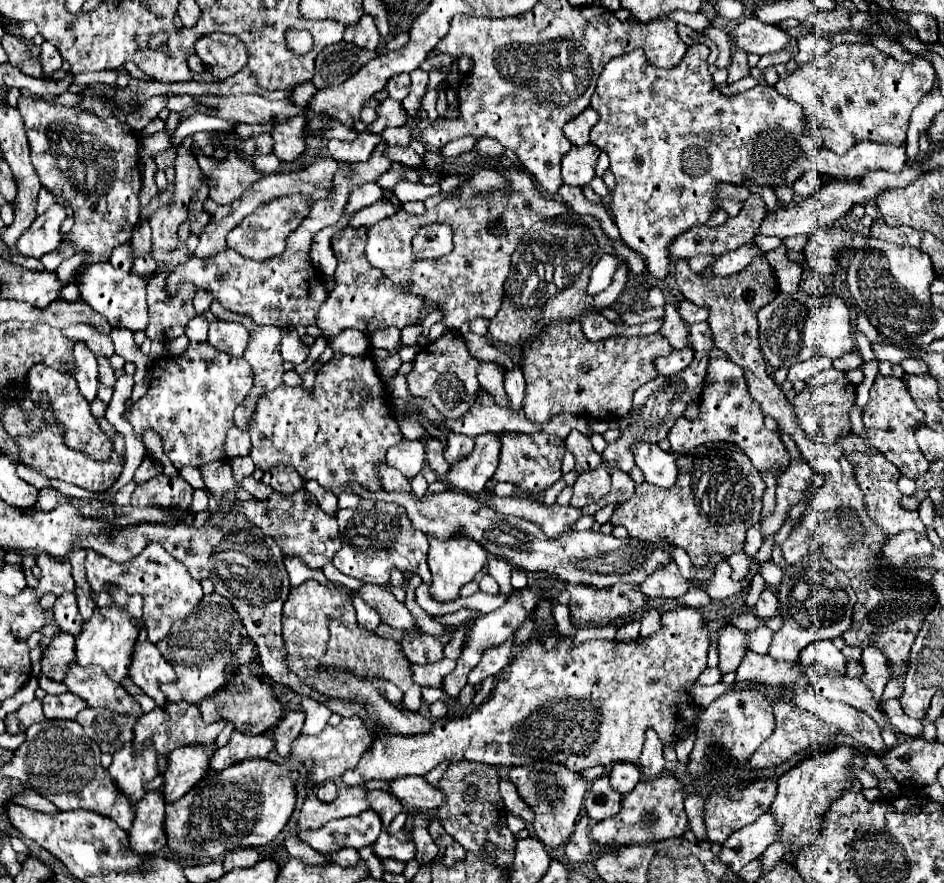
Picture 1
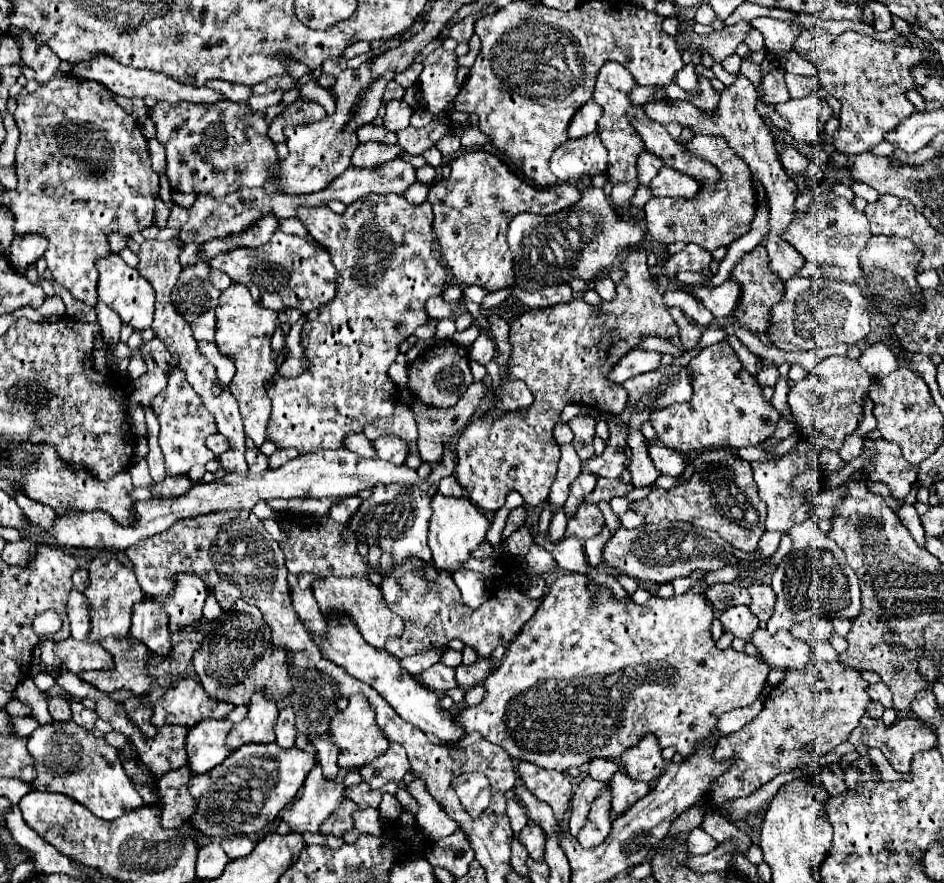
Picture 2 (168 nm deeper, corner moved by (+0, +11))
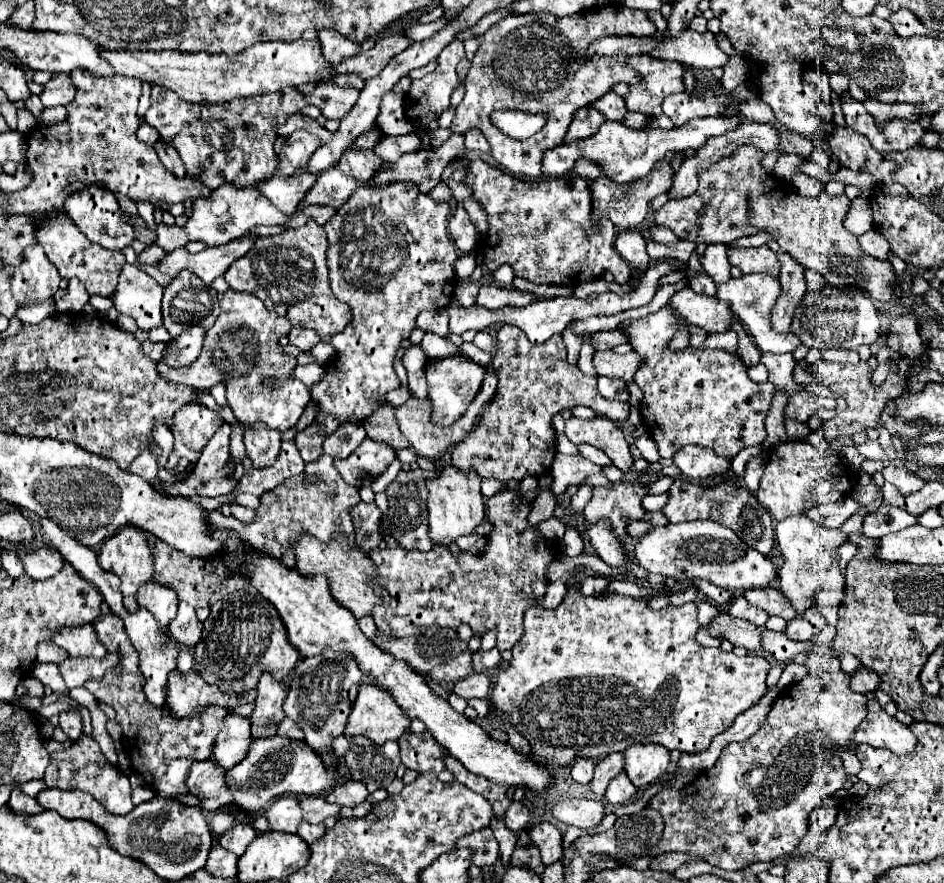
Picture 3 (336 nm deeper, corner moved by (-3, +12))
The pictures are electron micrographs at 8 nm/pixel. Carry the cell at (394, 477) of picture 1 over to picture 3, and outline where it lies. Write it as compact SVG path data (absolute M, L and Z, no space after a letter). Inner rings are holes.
M342 424L342 428L336 428L322 444L324 452L332 458L346 458L350 456L358 444L366 438L362 424Z

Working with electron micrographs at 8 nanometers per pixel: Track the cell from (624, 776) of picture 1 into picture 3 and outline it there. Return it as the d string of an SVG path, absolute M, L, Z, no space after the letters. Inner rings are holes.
M578 758L570 766L572 778L581 784L589 784L594 774L594 760L590 758Z

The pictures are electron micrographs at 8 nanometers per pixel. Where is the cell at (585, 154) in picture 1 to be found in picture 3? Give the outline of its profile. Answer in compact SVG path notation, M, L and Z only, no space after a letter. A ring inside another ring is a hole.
M738 114L732 116L714 116L714 118L698 118L698 120L690 120L690 124L684 124L682 128L672 128L672 130L660 130L660 128L652 128L652 130L630 130L618 122L604 122L600 126L600 130L588 138L588 140L574 140L568 144L560 144L552 150L544 152L542 158L542 174L548 178L558 178L564 176L566 172L572 170L574 162L584 156L590 158L594 162L602 162L604 164L604 174L610 176L614 182L630 182L630 180L642 179L650 168L662 158L666 156L666 152L682 152L682 150L698 150L706 144L708 138L712 136L720 136L726 132L736 130L742 124L742 118Z

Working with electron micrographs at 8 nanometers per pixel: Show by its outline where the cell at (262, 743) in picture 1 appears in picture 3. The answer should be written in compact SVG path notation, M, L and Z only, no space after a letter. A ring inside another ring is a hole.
M264 672L258 688L256 688L256 708L250 716L252 720L252 736L274 736L278 730L278 724L286 718L282 704L288 694L288 684L276 680L270 672Z

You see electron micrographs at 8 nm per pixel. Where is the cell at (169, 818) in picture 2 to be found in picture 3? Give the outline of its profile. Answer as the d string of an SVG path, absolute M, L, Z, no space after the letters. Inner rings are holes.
M214 760L192 764L188 786L190 786L190 794L204 796L202 810L216 812L218 808L228 808L234 802L232 792L224 780L224 774L226 770Z

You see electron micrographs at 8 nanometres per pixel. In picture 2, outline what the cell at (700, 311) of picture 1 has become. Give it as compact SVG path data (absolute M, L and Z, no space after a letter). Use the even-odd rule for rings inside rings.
M727 279L725 283L717 285L717 287L707 287L707 285L697 285L697 287L681 287L683 291L691 293L693 297L697 297L697 301L701 301L715 317L729 317L735 307L737 307L737 299L739 299L739 285L733 283L731 279Z

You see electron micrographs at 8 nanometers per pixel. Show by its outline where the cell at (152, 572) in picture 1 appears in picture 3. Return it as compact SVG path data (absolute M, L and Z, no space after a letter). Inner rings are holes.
M188 606L176 614L176 618L170 622L170 634L178 644L184 644L188 648L198 644L202 636L202 622L196 618L194 608Z

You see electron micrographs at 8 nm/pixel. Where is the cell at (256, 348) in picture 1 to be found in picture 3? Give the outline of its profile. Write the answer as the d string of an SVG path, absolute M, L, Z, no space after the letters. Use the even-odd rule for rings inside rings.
M226 290L218 294L218 302L222 312L216 324L206 330L198 360L186 368L166 368L166 364L158 364L158 372L168 380L194 388L212 388L222 382L226 386L228 406L242 424L264 422L280 432L290 430L310 400L310 390L292 376L296 358L288 356L280 346L280 338L290 334L292 324L284 316L270 312L258 296L248 292ZM268 378L276 380L276 384L266 384Z

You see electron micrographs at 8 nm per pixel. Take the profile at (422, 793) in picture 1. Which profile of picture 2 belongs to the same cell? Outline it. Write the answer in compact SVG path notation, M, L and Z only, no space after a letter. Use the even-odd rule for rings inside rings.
M391 745L381 757L377 757L375 761L363 765L363 769L359 769L363 781L371 787L371 789L381 789L383 785L395 781L403 781L403 777L407 775L409 765L407 765L407 753L403 753L403 749L399 749L399 745Z

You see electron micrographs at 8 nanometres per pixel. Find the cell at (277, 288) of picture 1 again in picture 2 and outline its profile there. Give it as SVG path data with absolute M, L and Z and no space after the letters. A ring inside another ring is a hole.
M275 231L271 241L263 247L235 249L227 255L215 257L211 261L211 269L227 273L233 283L243 283L251 291L251 297L257 305L275 311L293 307L307 315L319 309L319 305L331 301L331 297L335 297L337 273L333 269L329 253L325 249L315 249L305 239L297 235L287 235L283 231ZM237 251L241 261L235 259Z

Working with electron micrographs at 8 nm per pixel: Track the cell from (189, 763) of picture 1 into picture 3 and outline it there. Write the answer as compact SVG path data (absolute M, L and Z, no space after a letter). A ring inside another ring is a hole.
M228 714L224 720L224 728L216 738L216 746L212 758L222 764L222 768L230 770L238 764L250 748L252 734L250 734L250 718L242 718L238 714Z

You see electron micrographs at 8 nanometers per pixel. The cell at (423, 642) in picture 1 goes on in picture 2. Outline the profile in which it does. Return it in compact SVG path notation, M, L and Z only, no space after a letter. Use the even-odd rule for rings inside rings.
M405 561L391 573L379 571L383 575L381 593L389 609L405 619L403 637L387 641L387 651L397 659L423 653L431 647L443 647L443 637L449 641L461 639L465 645L477 649L479 657L487 657L487 653L491 653L497 645L507 647L539 605L539 601L527 599L523 593L509 589L505 579L499 579L499 589L491 595L491 599L473 611L463 603L457 585L451 577L447 577L447 573L437 573L433 565L427 565L425 579L425 575L413 575L415 567L421 567L421 561Z

